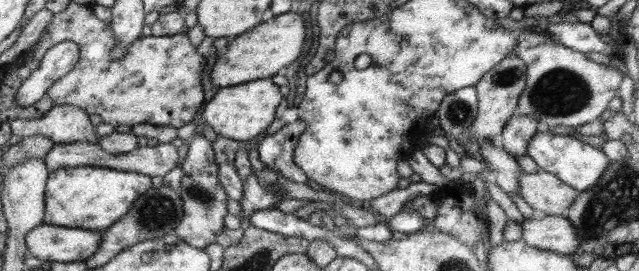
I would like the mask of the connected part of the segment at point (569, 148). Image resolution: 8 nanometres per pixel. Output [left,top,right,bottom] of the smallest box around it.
[526,127,611,192]

